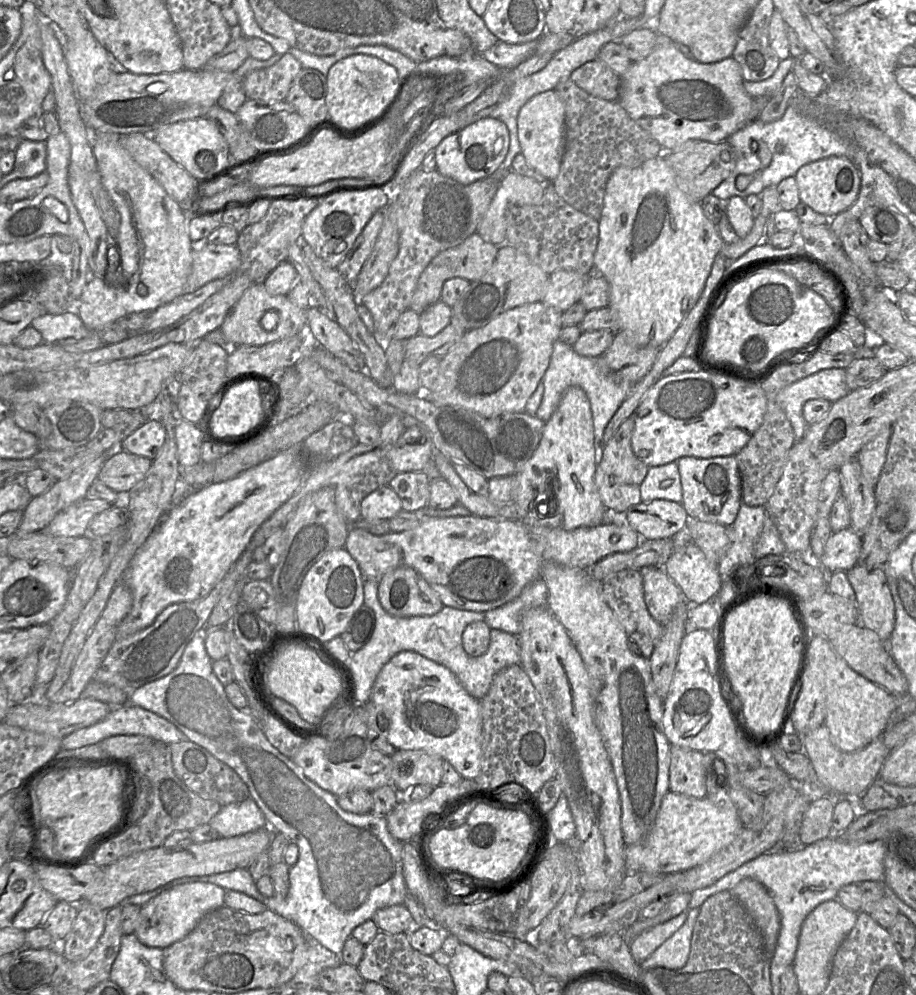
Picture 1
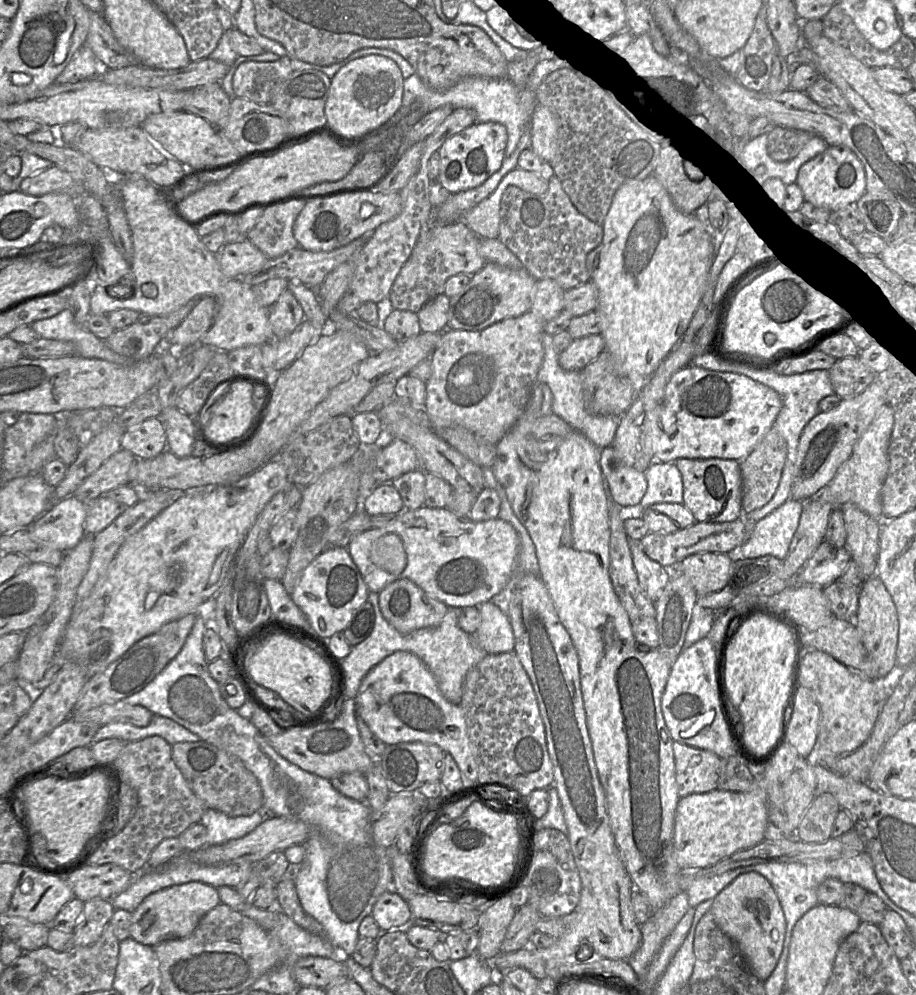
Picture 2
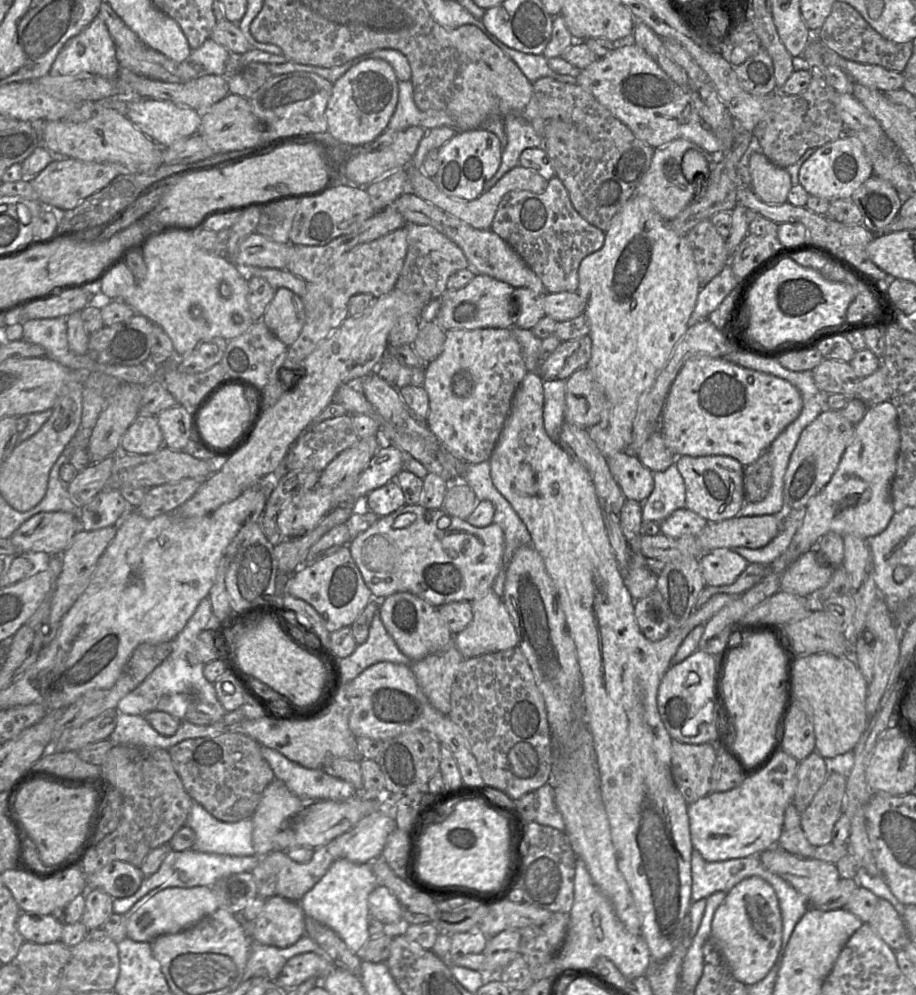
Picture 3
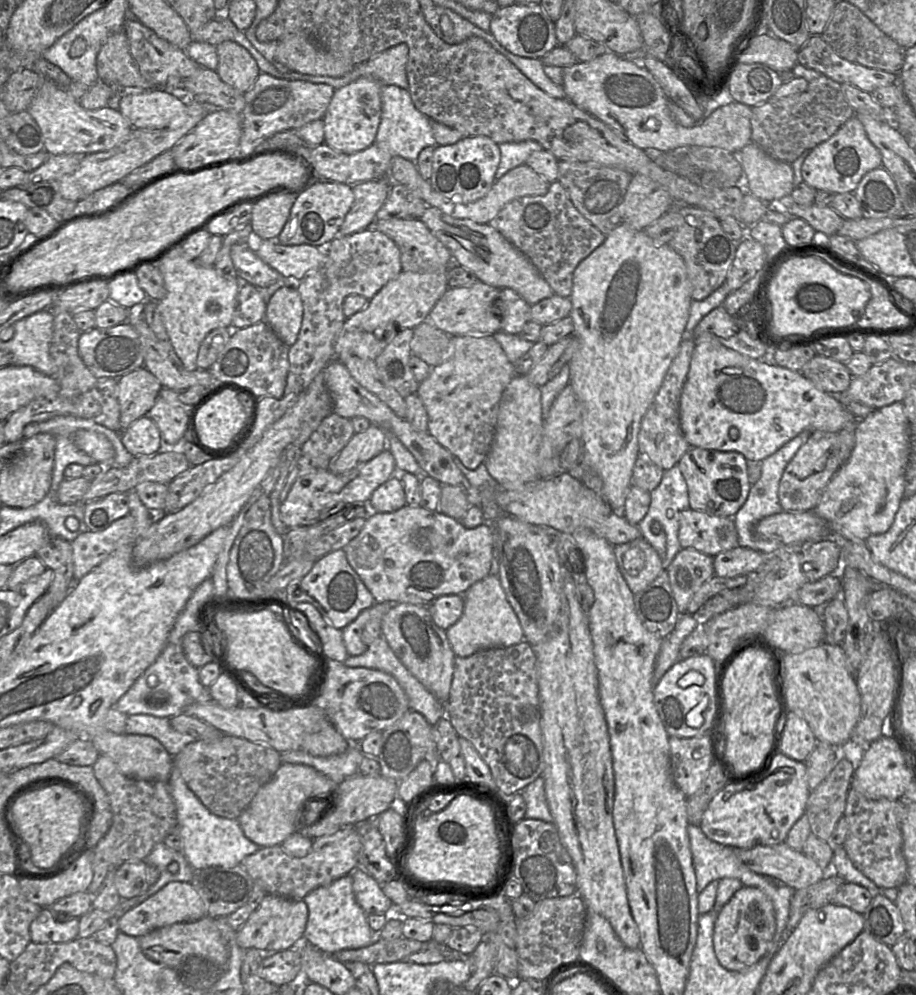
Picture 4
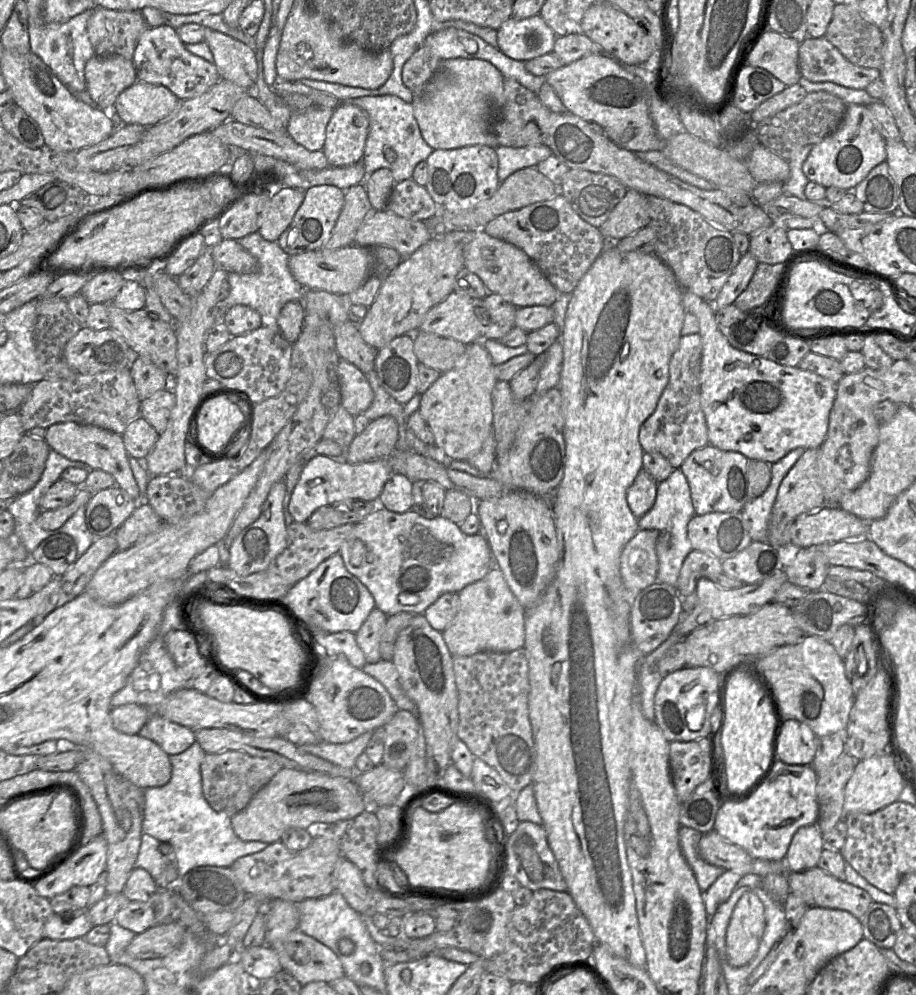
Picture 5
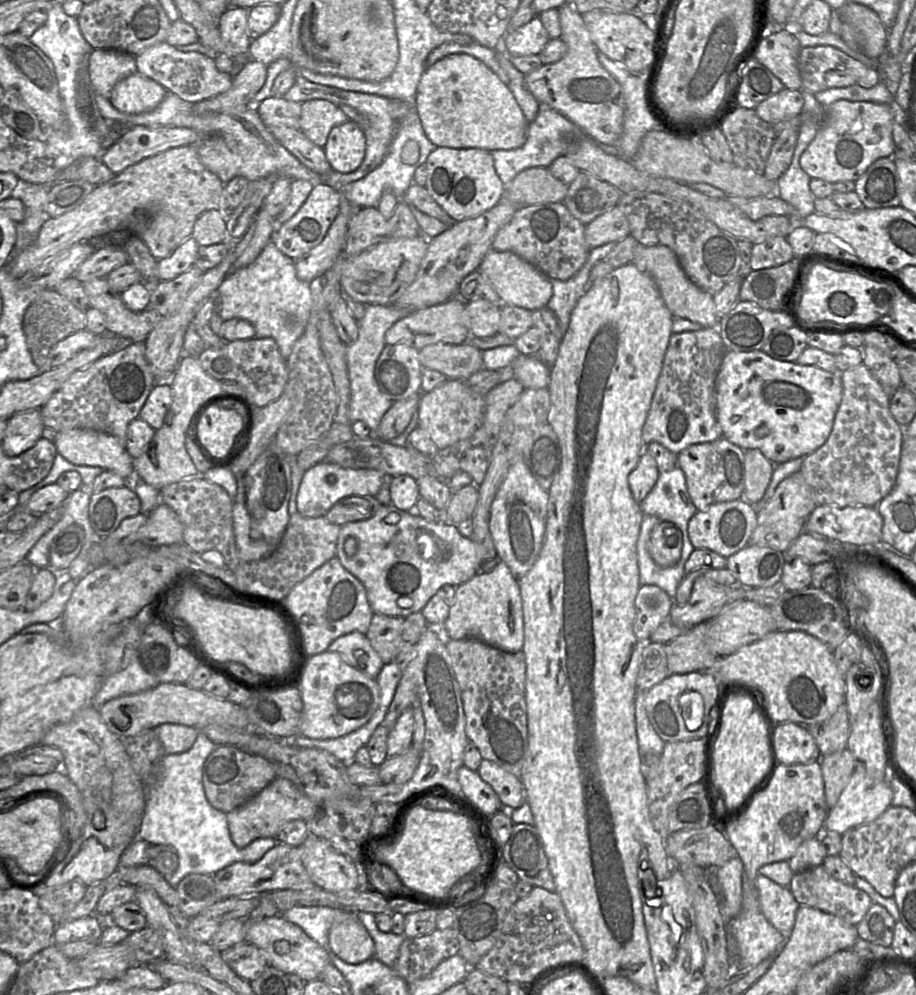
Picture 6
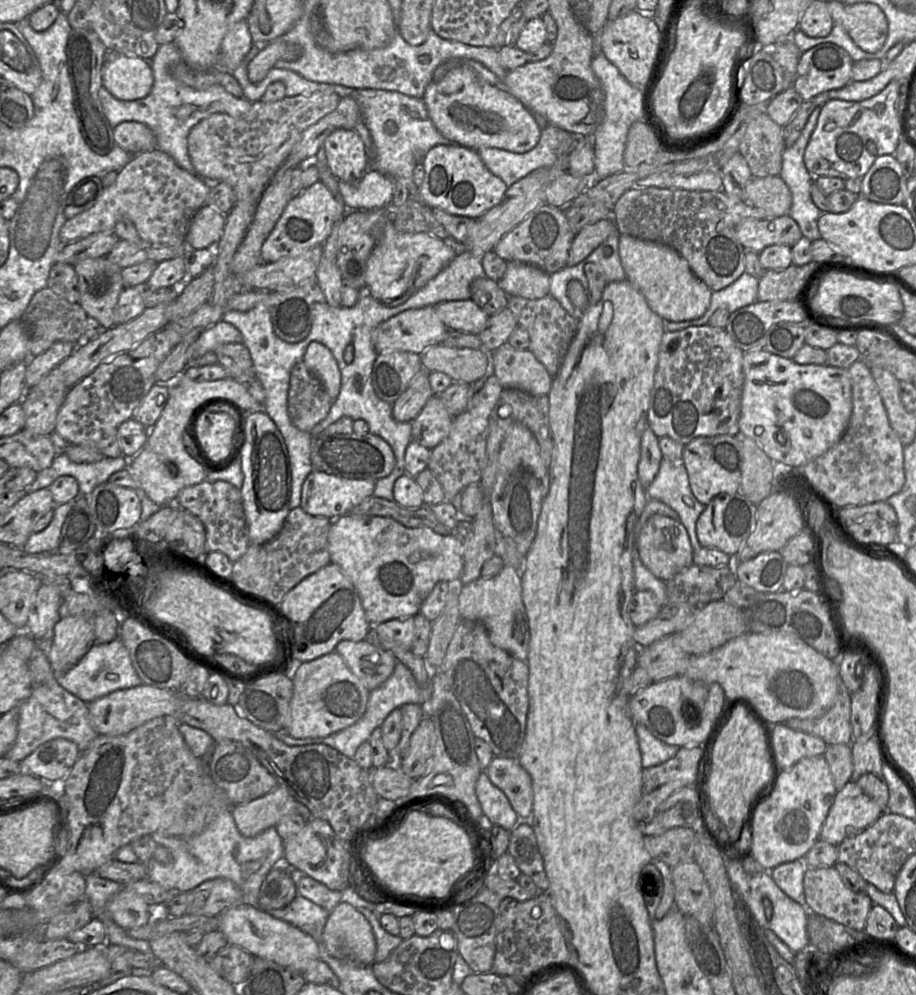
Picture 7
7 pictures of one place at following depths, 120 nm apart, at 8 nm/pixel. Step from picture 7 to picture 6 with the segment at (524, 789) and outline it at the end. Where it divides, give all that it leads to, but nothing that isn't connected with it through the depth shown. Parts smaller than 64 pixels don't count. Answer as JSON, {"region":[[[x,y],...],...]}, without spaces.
{"region":[[[482,759],[477,773],[492,787],[503,807],[511,811],[526,801],[525,790],[520,777],[496,763]]]}

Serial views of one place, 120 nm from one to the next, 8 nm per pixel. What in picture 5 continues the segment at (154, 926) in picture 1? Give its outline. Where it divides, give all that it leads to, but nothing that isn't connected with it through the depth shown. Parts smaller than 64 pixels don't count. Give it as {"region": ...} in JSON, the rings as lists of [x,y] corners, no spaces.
{"region":[[[126,902],[117,912],[114,923],[120,927],[141,934],[155,926],[155,912],[148,902]]]}

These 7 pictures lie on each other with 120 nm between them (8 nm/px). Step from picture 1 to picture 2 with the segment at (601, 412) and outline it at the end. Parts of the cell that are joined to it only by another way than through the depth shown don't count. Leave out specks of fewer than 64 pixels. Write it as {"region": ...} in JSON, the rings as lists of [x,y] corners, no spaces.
{"region":[[[542,333],[544,358],[537,374],[538,383],[546,383],[552,392],[552,413],[566,421],[574,430],[582,432],[597,448],[612,445],[620,416],[596,415],[585,406],[580,371],[567,371],[559,365],[559,353],[553,345],[553,336]]]}

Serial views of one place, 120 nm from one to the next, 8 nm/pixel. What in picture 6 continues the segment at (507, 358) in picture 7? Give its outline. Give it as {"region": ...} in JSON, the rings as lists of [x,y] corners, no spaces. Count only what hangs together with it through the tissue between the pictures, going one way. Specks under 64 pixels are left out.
{"region":[[[520,354],[512,363],[514,378],[524,388],[548,388],[550,383],[550,368],[536,355]]]}

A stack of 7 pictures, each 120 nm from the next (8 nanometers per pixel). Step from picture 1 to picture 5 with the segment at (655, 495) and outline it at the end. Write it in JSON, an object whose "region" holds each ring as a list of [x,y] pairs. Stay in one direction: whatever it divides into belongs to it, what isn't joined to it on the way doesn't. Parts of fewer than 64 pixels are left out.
{"region":[[[680,468],[674,469],[666,480],[658,483],[653,506],[638,520],[639,529],[659,531],[655,542],[658,558],[656,582],[666,583],[676,588],[683,561],[692,550],[687,537],[687,525],[694,515],[690,487],[686,477]]]}

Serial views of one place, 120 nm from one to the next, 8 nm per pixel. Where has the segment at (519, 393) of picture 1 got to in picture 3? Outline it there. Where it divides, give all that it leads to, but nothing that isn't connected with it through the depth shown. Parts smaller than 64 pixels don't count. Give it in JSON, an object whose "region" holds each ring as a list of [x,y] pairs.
{"region":[[[512,328],[446,331],[441,355],[425,366],[423,387],[429,396],[427,424],[441,445],[456,458],[477,464],[489,460],[509,415],[512,400],[528,369]]]}

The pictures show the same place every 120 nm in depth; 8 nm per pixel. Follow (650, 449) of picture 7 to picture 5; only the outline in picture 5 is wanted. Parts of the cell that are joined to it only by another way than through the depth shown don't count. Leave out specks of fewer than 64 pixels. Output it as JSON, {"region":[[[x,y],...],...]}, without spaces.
{"region":[[[641,469],[627,491],[627,502],[632,513],[639,519],[653,506],[658,482]]]}

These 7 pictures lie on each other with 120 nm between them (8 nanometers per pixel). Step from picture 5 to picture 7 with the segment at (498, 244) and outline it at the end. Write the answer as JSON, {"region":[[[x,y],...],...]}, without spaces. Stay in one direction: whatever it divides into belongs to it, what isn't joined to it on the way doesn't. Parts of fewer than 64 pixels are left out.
{"region":[[[507,261],[506,271],[497,283],[508,296],[540,299],[549,294],[550,274],[534,265]]]}

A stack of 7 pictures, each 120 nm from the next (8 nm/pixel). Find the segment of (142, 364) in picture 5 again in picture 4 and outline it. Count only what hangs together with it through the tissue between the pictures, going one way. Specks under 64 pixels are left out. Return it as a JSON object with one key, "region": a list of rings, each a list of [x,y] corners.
{"region":[[[144,366],[117,379],[121,431],[146,415],[159,397],[159,380]]]}

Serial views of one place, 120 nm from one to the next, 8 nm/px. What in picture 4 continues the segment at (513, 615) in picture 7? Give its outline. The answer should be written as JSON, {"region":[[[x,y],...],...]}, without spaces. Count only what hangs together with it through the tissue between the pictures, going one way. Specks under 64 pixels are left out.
{"region":[[[489,574],[474,583],[463,595],[464,610],[456,623],[446,630],[457,657],[469,657],[482,649],[506,648],[524,641],[519,619],[507,600],[499,576]]]}

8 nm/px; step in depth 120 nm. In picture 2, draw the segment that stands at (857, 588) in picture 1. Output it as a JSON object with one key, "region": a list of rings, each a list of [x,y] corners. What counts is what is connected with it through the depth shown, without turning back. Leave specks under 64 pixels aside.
{"region":[[[877,575],[865,579],[859,587],[855,626],[866,651],[878,668],[879,678],[884,678],[896,667],[899,622],[892,597]]]}

